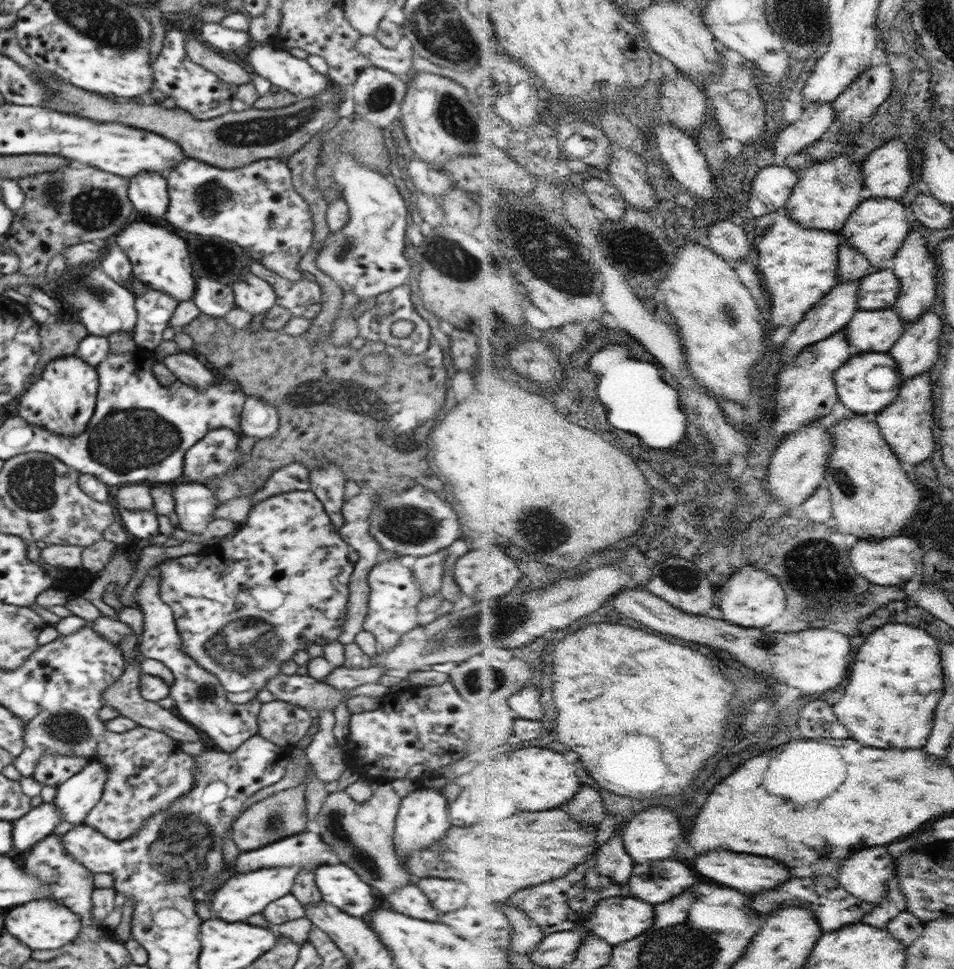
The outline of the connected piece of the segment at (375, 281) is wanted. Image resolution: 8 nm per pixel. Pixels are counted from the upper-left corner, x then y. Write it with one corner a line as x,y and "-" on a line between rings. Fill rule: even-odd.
339,148
335,150
339,152
339,155
334,157
338,160
333,166
333,176
342,190
342,200
348,204
351,214
344,229
338,230
326,238
325,246
316,255
316,265
340,284
342,292
351,290
358,295
359,300
376,298
379,294
406,283
412,274
412,264
404,257
404,249
412,235
407,231
408,224
406,223
406,216
410,210
405,205
400,192
388,182
384,174
360,166
358,162
354,161
356,156
350,155
348,150
344,152

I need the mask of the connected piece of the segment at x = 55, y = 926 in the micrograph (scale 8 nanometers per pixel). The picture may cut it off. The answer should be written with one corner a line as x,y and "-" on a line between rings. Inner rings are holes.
40,899
14,908
4,916
4,931
14,935
20,942
28,945
32,950
56,950
77,938
83,928
81,916
70,911
66,905
56,903
54,899

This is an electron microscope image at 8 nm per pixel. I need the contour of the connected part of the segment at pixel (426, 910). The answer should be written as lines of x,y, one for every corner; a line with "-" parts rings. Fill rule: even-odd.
417,882
394,889
390,895
382,897
381,902
392,910
415,919
420,918
420,920
432,920
434,922
434,920
438,920
438,914
440,914
432,908
431,902
420,890

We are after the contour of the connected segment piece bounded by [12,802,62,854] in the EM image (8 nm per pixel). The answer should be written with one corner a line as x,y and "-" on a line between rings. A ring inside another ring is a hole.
54,802
42,803
31,808
21,819
13,821
14,850
18,854
28,852
36,842
50,835
62,822
60,810

